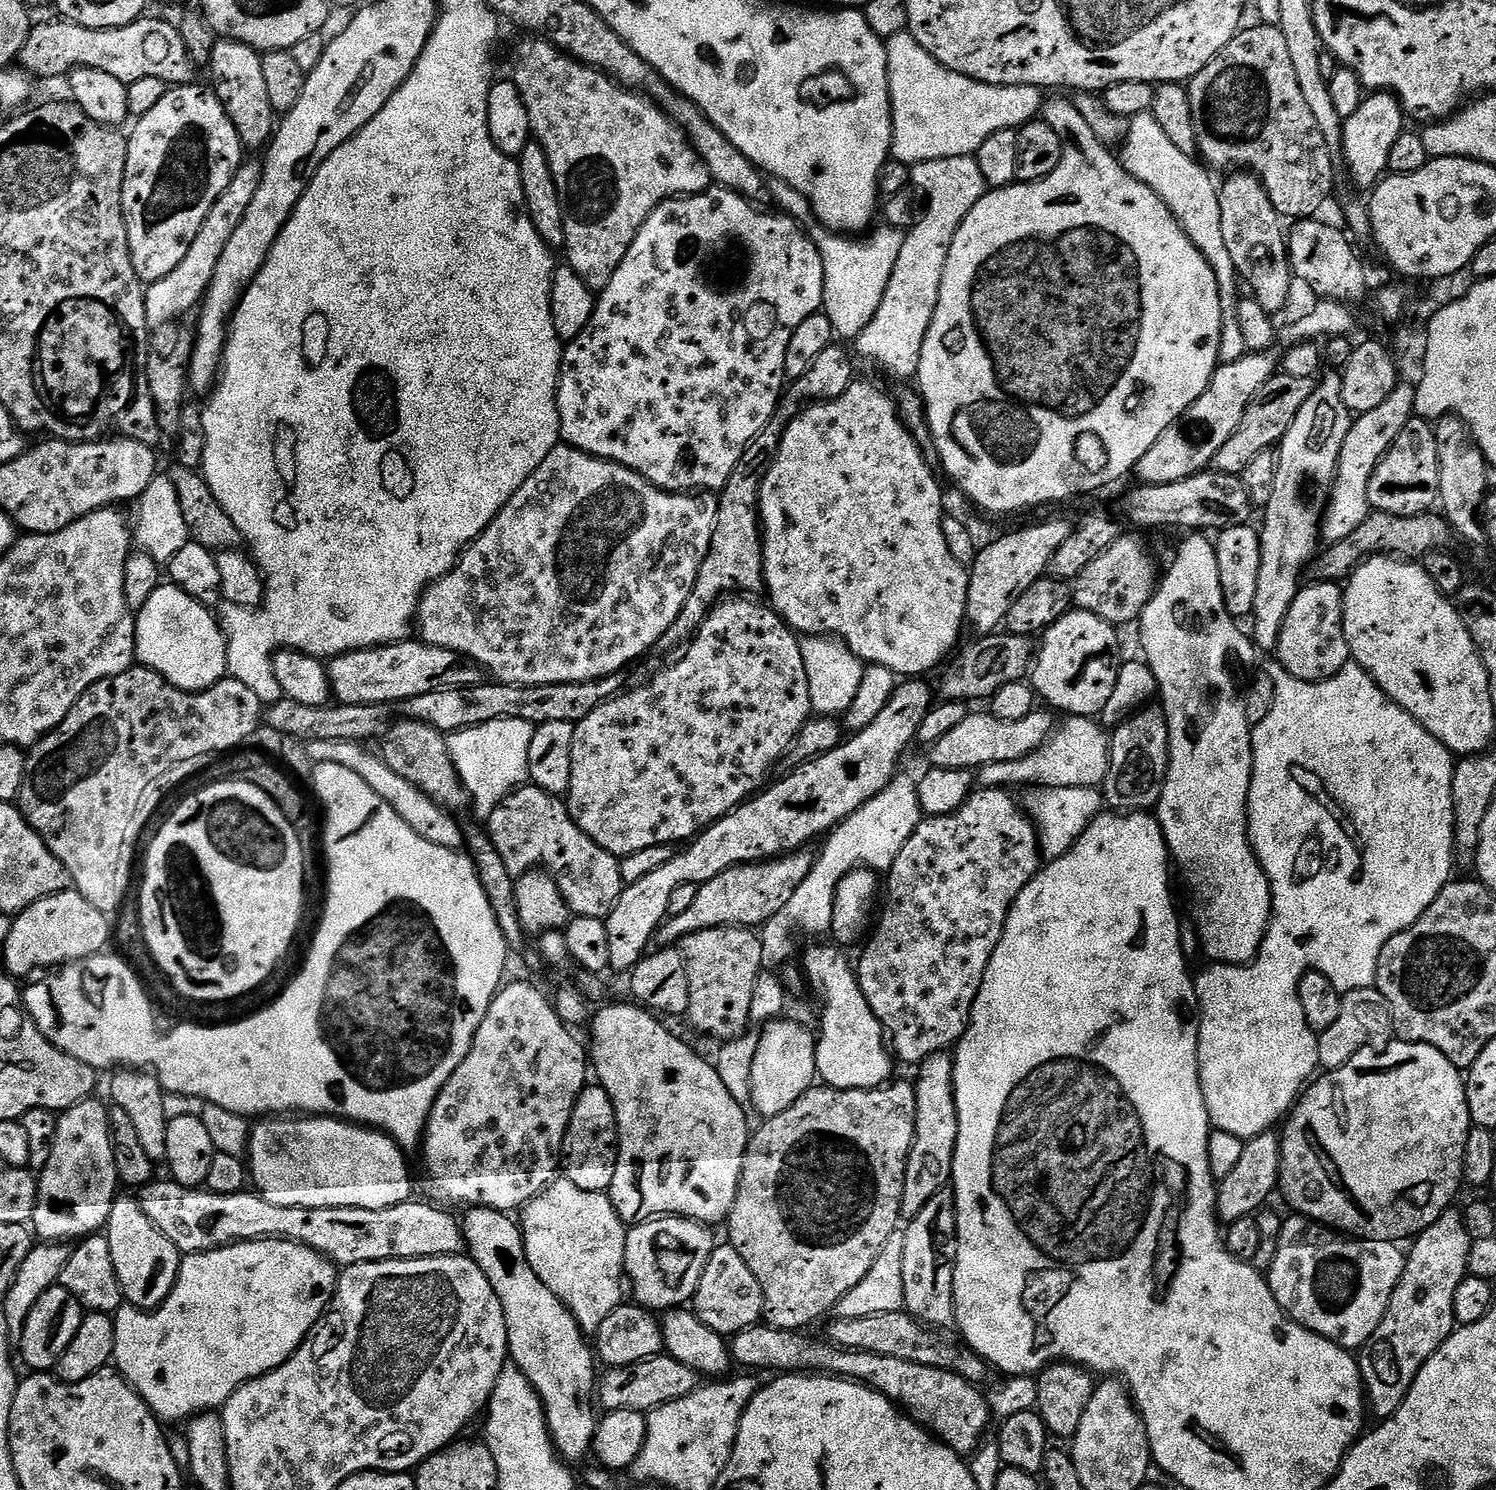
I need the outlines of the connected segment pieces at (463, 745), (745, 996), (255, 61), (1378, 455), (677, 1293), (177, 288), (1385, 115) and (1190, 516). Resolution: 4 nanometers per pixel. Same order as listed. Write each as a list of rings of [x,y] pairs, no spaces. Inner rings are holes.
[[[508,717],[464,728],[447,737],[448,753],[480,819],[487,819],[509,793],[529,781],[530,742],[535,729],[535,725],[524,719]]]
[[[751,927],[706,928],[689,934],[678,947],[684,953],[690,982],[690,1006],[686,1020],[702,1035],[713,1036],[719,1042],[743,1036],[750,1028],[754,982],[764,968],[761,937]]]
[[[220,38],[215,41],[206,67],[208,72],[212,71],[210,87],[222,102],[230,122],[234,122],[234,130],[238,130],[238,138],[245,149],[267,145],[278,127],[278,116],[270,106],[260,58],[261,53],[255,48]]]
[[[1397,383],[1395,390],[1378,406],[1369,412],[1361,412],[1352,421],[1352,428],[1342,442],[1342,450],[1338,458],[1336,481],[1332,487],[1332,497],[1328,500],[1328,508],[1324,512],[1322,536],[1328,544],[1337,544],[1342,538],[1348,538],[1366,522],[1368,513],[1368,491],[1370,490],[1370,474],[1378,466],[1378,462],[1387,452],[1388,447],[1399,438],[1401,432],[1413,419],[1416,410],[1416,389],[1410,383]]]
[[[669,1214],[648,1218],[631,1225],[626,1238],[624,1270],[627,1283],[632,1283],[635,1303],[649,1310],[676,1310],[693,1299],[702,1278],[702,1270],[710,1258],[714,1241],[699,1220]]]
[[[241,163],[240,169],[230,178],[230,186],[218,194],[218,202],[210,206],[210,214],[206,214],[206,222],[202,222],[202,230],[194,234],[194,242],[190,242],[190,250],[186,250],[182,262],[166,274],[166,278],[158,278],[147,285],[144,290],[144,305],[146,306],[146,322],[149,329],[164,330],[175,325],[188,311],[195,309],[203,301],[206,290],[210,286],[210,278],[214,278],[214,270],[222,258],[222,250],[226,250],[226,242],[230,242],[234,230],[246,218],[246,210],[258,190],[258,182],[262,182],[262,167],[259,163]]]
[[[1390,92],[1369,95],[1354,114],[1344,120],[1344,147],[1342,161],[1352,174],[1352,180],[1360,188],[1371,190],[1388,172],[1390,149],[1406,131],[1406,117],[1400,101]]]
[[[1219,470],[1195,472],[1185,480],[1169,484],[1140,484],[1128,496],[1128,512],[1132,515],[1133,522],[1140,528],[1164,528],[1167,524],[1177,524],[1180,528],[1188,528],[1184,530],[1208,530],[1204,528],[1221,530],[1231,525],[1247,525],[1252,520],[1252,511],[1254,511],[1252,496],[1243,479]]]

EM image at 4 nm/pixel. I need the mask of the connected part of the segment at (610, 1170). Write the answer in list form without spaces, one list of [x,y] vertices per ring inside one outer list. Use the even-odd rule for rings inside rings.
[[[598,1082],[589,1083],[574,1102],[570,1126],[566,1130],[562,1153],[563,1175],[576,1186],[591,1192],[608,1192],[614,1182],[614,1170],[620,1153],[614,1102]]]

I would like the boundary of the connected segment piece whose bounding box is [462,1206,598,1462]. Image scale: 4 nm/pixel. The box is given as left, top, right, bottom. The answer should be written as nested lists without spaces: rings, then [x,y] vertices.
[[[472,1206],[467,1209],[469,1212],[462,1216],[462,1227],[464,1229],[464,1242],[466,1245],[467,1255],[476,1263],[482,1270],[482,1274],[486,1274],[486,1282],[490,1282],[490,1286],[494,1286],[494,1294],[498,1294],[498,1302],[502,1302],[502,1310],[506,1318],[506,1334],[508,1335],[508,1355],[511,1363],[519,1368],[522,1374],[526,1374],[526,1378],[534,1386],[534,1390],[540,1396],[540,1401],[544,1404],[544,1413],[548,1419],[548,1432],[552,1436],[552,1443],[556,1446],[556,1451],[565,1461],[573,1462],[572,1460],[580,1460],[584,1455],[593,1451],[592,1439],[596,1433],[598,1423],[597,1405],[594,1401],[598,1396],[598,1360],[594,1355],[593,1349],[586,1341],[585,1333],[580,1331],[580,1324],[572,1316],[572,1312],[556,1297],[550,1290],[550,1286],[546,1286],[538,1278],[538,1274],[534,1274],[534,1270],[530,1266],[530,1262],[526,1258],[526,1250],[524,1249],[524,1233],[520,1230],[520,1225],[507,1212],[499,1212],[493,1208],[482,1208]]]

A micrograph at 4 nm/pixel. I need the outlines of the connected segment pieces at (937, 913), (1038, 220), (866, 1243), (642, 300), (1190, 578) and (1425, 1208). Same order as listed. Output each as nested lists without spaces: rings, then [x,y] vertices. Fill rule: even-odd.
[[[980,788],[973,791],[960,808],[954,809],[947,816],[929,816],[921,819],[919,826],[914,830],[914,834],[908,839],[906,846],[902,846],[898,858],[886,873],[888,893],[885,896],[883,893],[878,919],[863,945],[865,948],[864,953],[860,956],[860,965],[857,963],[854,971],[856,981],[860,983],[862,994],[866,998],[866,1002],[872,1005],[872,1009],[880,1020],[883,1034],[897,1061],[905,1060],[908,1064],[919,1066],[935,1052],[949,1049],[955,1045],[963,1036],[968,1029],[968,1020],[972,1016],[972,1007],[978,998],[978,990],[984,981],[986,966],[990,966],[990,958],[1004,933],[1004,927],[1008,921],[1008,911],[1012,909],[1012,904],[1018,898],[1018,894],[1022,894],[1022,890],[1035,878],[1042,867],[1040,842],[1036,838],[1036,826],[1032,823],[1032,817],[1024,811],[1018,803],[1017,797],[1015,800],[1011,796],[1012,794],[1011,791],[1002,788]]]
[[[1045,99],[1042,119],[1045,124],[1050,126],[1050,130],[1067,134],[1070,137],[1064,145],[1062,162],[1058,162],[1054,174],[1050,174],[1044,180],[1017,182],[1008,188],[994,188],[985,191],[984,197],[976,203],[974,210],[970,210],[970,214],[966,214],[962,226],[958,226],[958,230],[954,234],[954,242],[950,246],[950,254],[946,258],[946,270],[942,270],[940,301],[934,310],[930,330],[926,330],[926,338],[922,342],[920,365],[915,374],[915,379],[920,380],[918,391],[924,398],[924,411],[928,418],[928,429],[936,440],[936,455],[941,461],[944,459],[944,472],[984,512],[1020,512],[1023,508],[1036,508],[1039,504],[1050,503],[1051,500],[1068,500],[1071,496],[1082,495],[1083,492],[1096,492],[1099,488],[1104,488],[1107,484],[1122,479],[1127,472],[1129,475],[1135,469],[1138,458],[1142,458],[1142,454],[1146,454],[1146,450],[1150,450],[1150,446],[1154,446],[1154,442],[1158,442],[1160,435],[1171,424],[1176,423],[1183,416],[1185,410],[1207,390],[1212,382],[1212,376],[1216,373],[1220,364],[1222,302],[1218,290],[1218,278],[1214,274],[1210,262],[1206,262],[1206,258],[1200,253],[1198,246],[1194,246],[1194,242],[1190,242],[1190,238],[1184,232],[1184,227],[1174,218],[1174,214],[1168,209],[1166,202],[1162,202],[1162,198],[1158,198],[1158,194],[1154,194],[1154,190],[1150,190],[1150,186],[1146,186],[1146,182],[1138,182],[1138,178],[1134,178],[1134,174],[1130,174],[1120,163],[1117,153],[1096,137],[1090,122],[1086,122],[1086,118],[1082,118],[1082,114],[1071,99]]]
[[[889,1082],[878,1088],[862,1090],[842,1090],[827,1086],[813,1086],[805,1092],[790,1110],[777,1116],[769,1116],[763,1121],[760,1129],[751,1133],[748,1149],[742,1162],[742,1174],[738,1182],[738,1194],[734,1198],[734,1206],[726,1221],[728,1228],[727,1243],[731,1244],[738,1254],[742,1254],[742,1262],[750,1266],[750,1274],[758,1278],[758,1286],[764,1291],[763,1319],[773,1328],[781,1328],[784,1332],[804,1330],[807,1324],[823,1318],[827,1312],[835,1309],[836,1303],[846,1295],[866,1274],[870,1274],[870,1266],[882,1254],[882,1246],[890,1242],[890,1234],[898,1231],[901,1223],[900,1203],[902,1202],[902,1186],[906,1178],[908,1155],[916,1137],[916,1089],[911,1083],[896,1084]]]
[[[713,186],[698,196],[664,200],[653,210],[650,218],[646,218],[626,258],[622,258],[618,270],[614,270],[614,278],[610,278],[608,285],[602,289],[590,318],[590,326],[586,326],[578,338],[567,341],[563,349],[560,381],[556,387],[563,443],[589,452],[591,456],[600,456],[603,460],[613,460],[615,464],[626,466],[666,492],[722,490],[726,486],[730,474],[734,474],[734,466],[738,466],[742,454],[748,449],[748,443],[772,421],[780,407],[786,388],[786,346],[790,346],[792,331],[806,322],[806,318],[821,311],[824,302],[824,271],[818,246],[814,246],[797,220],[775,211],[759,212],[756,208],[759,207],[753,201],[745,200],[737,192]]]
[[[1188,534],[1184,541],[1181,542],[1180,545],[1176,548],[1176,557],[1172,560],[1172,569],[1169,570],[1168,573],[1163,573],[1162,579],[1159,581],[1156,593],[1150,598],[1150,602],[1146,605],[1146,607],[1142,610],[1142,614],[1140,615],[1138,621],[1138,627],[1140,627],[1140,644],[1144,647],[1144,653],[1142,653],[1143,659],[1150,666],[1150,670],[1154,674],[1154,678],[1156,679],[1156,686],[1158,689],[1158,700],[1162,705],[1164,713],[1166,714],[1166,718],[1168,719],[1168,733],[1170,734],[1170,742],[1168,743],[1168,772],[1164,775],[1164,782],[1160,790],[1160,803],[1156,805],[1154,809],[1154,815],[1157,820],[1159,820],[1160,825],[1162,826],[1162,834],[1164,835],[1164,841],[1168,843],[1168,854],[1169,857],[1174,861],[1175,867],[1176,864],[1181,868],[1182,871],[1185,872],[1184,876],[1184,884],[1188,887],[1188,892],[1193,896],[1194,899],[1197,900],[1200,905],[1196,908],[1196,921],[1194,921],[1194,927],[1198,933],[1199,939],[1202,941],[1202,952],[1205,952],[1209,957],[1207,958],[1209,961],[1224,963],[1224,964],[1239,964],[1241,966],[1245,964],[1252,963],[1253,958],[1258,954],[1258,950],[1262,946],[1262,942],[1264,941],[1264,935],[1266,934],[1266,930],[1268,929],[1268,923],[1270,922],[1270,918],[1272,917],[1272,891],[1270,890],[1270,882],[1268,881],[1268,876],[1262,870],[1262,866],[1258,862],[1258,858],[1256,857],[1256,851],[1252,848],[1252,843],[1250,842],[1250,838],[1248,837],[1248,795],[1250,794],[1250,782],[1252,781],[1252,728],[1248,723],[1248,719],[1246,718],[1246,706],[1244,705],[1243,691],[1246,687],[1246,681],[1249,679],[1250,673],[1253,671],[1252,663],[1255,662],[1256,656],[1258,657],[1257,649],[1254,647],[1254,641],[1249,635],[1247,631],[1244,632],[1239,628],[1240,624],[1236,617],[1231,616],[1230,613],[1227,612],[1226,602],[1223,601],[1223,592],[1222,592],[1222,583],[1221,577],[1218,570],[1218,554],[1216,553],[1216,545],[1210,539],[1207,540],[1207,535],[1204,534]]]
[[[1393,1039],[1385,1048],[1363,1048],[1340,1068],[1334,1068],[1317,1075],[1305,1087],[1301,1097],[1296,1101],[1280,1136],[1280,1183],[1279,1195],[1284,1195],[1286,1203],[1292,1207],[1293,1213],[1306,1216],[1310,1220],[1318,1220],[1321,1224],[1335,1228],[1353,1238],[1361,1240],[1390,1240],[1404,1242],[1415,1238],[1427,1230],[1440,1215],[1453,1207],[1452,1199],[1456,1191],[1462,1188],[1464,1178],[1464,1155],[1466,1154],[1466,1138],[1468,1131],[1474,1127],[1472,1115],[1468,1109],[1468,1099],[1464,1085],[1465,1077],[1461,1069],[1456,1068],[1438,1050],[1429,1044],[1415,1044],[1409,1040]]]

